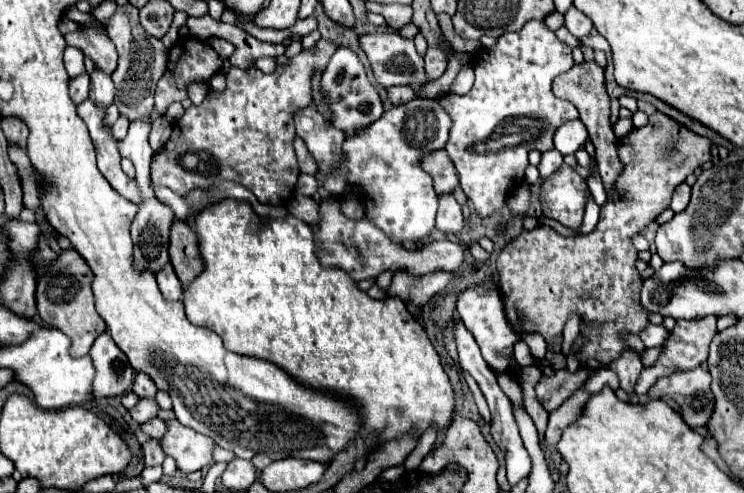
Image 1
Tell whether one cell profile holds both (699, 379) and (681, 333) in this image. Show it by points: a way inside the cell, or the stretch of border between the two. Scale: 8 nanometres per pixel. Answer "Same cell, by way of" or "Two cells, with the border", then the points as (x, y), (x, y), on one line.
Two cells, with the border (646, 398), (650, 388), (660, 378), (671, 376), (674, 372), (685, 372), (700, 367)

